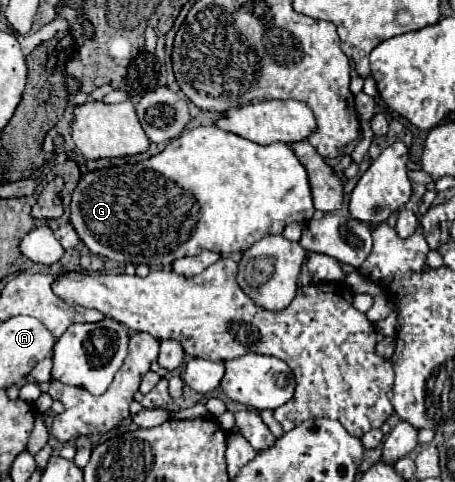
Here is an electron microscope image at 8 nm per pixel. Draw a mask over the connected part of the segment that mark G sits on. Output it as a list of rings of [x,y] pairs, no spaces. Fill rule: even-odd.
[[[219,126],[183,130],[161,154],[149,160],[87,172],[81,176],[71,200],[71,224],[93,254],[121,264],[147,264],[155,268],[169,266],[183,256],[197,256],[203,250],[217,254],[245,252],[261,238],[281,234],[291,222],[309,222],[313,212],[307,170],[289,144],[261,146]]]

